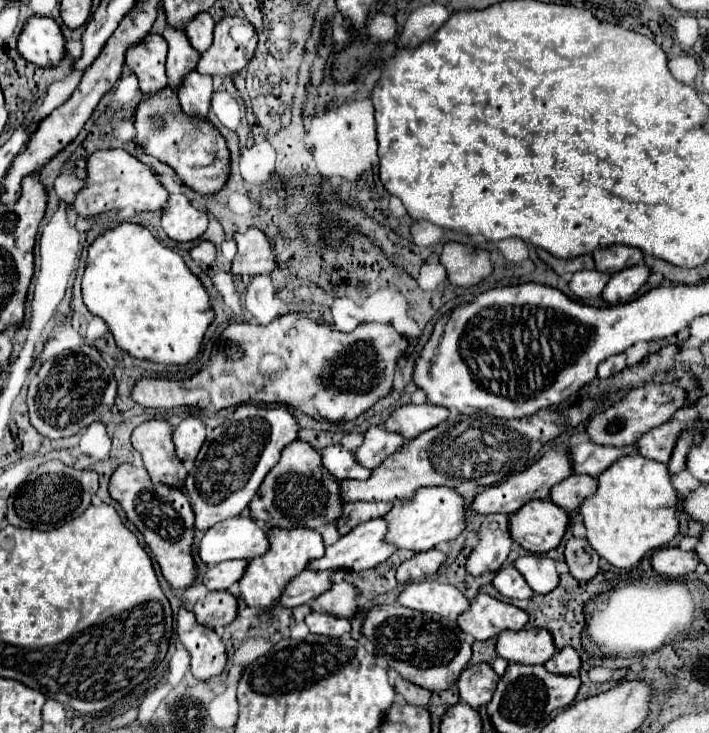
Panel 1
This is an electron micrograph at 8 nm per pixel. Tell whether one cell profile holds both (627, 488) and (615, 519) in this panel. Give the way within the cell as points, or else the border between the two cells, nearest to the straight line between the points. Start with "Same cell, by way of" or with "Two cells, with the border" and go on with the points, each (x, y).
Same cell, by way of (620, 503)

